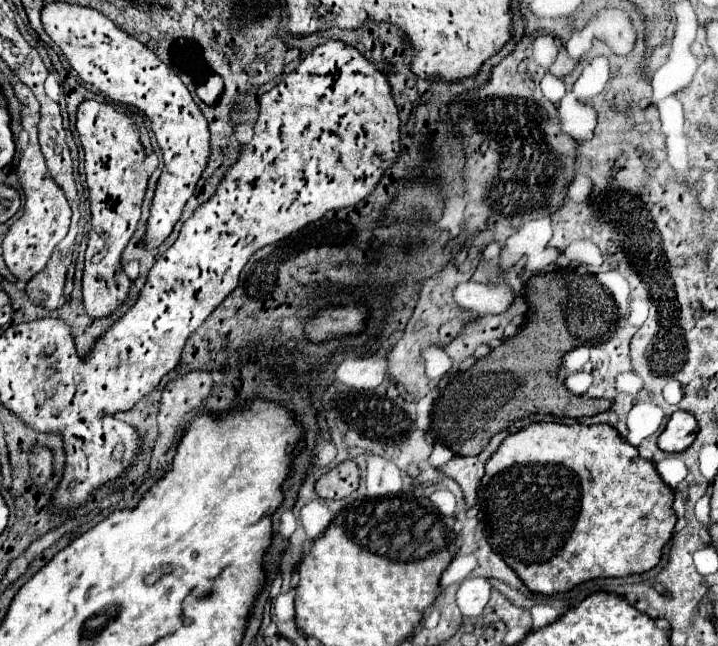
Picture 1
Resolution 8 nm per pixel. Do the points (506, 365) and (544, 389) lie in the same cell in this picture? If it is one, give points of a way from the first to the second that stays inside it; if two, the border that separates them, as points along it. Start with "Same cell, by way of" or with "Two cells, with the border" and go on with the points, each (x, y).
Same cell, by way of (531, 382), (531, 392)

